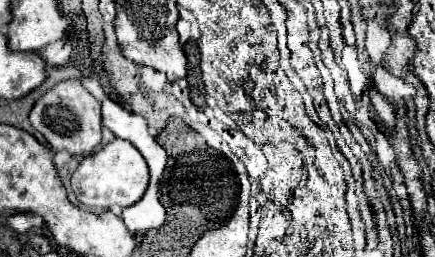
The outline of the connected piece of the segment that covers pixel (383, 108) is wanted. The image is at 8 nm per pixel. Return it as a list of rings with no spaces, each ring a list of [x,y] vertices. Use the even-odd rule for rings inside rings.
[[[368,86],[364,92],[368,92],[368,96],[370,96],[376,112],[378,112],[378,116],[392,128],[394,126],[394,106],[390,102],[386,102],[384,96],[374,86]]]

